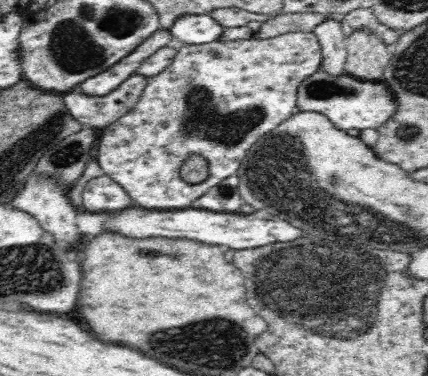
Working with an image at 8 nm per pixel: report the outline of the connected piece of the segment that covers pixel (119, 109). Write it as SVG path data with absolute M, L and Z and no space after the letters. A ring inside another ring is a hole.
M134 74L121 82L115 90L103 96L91 96L78 90L71 90L64 94L62 99L77 122L85 127L101 130L119 120L137 104L146 82L145 76Z

